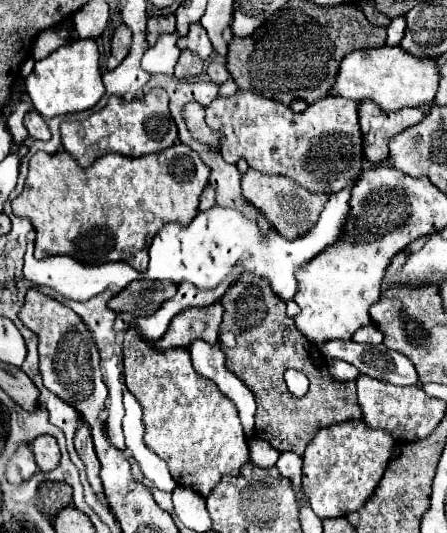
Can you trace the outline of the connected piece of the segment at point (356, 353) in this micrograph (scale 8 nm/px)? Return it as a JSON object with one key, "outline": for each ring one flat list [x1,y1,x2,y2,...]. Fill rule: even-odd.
{"outline":[[327,341,321,347,327,359,343,359,355,365,363,375,391,383,391,385,415,385,417,373,413,363,385,345,363,345,355,341]]}

